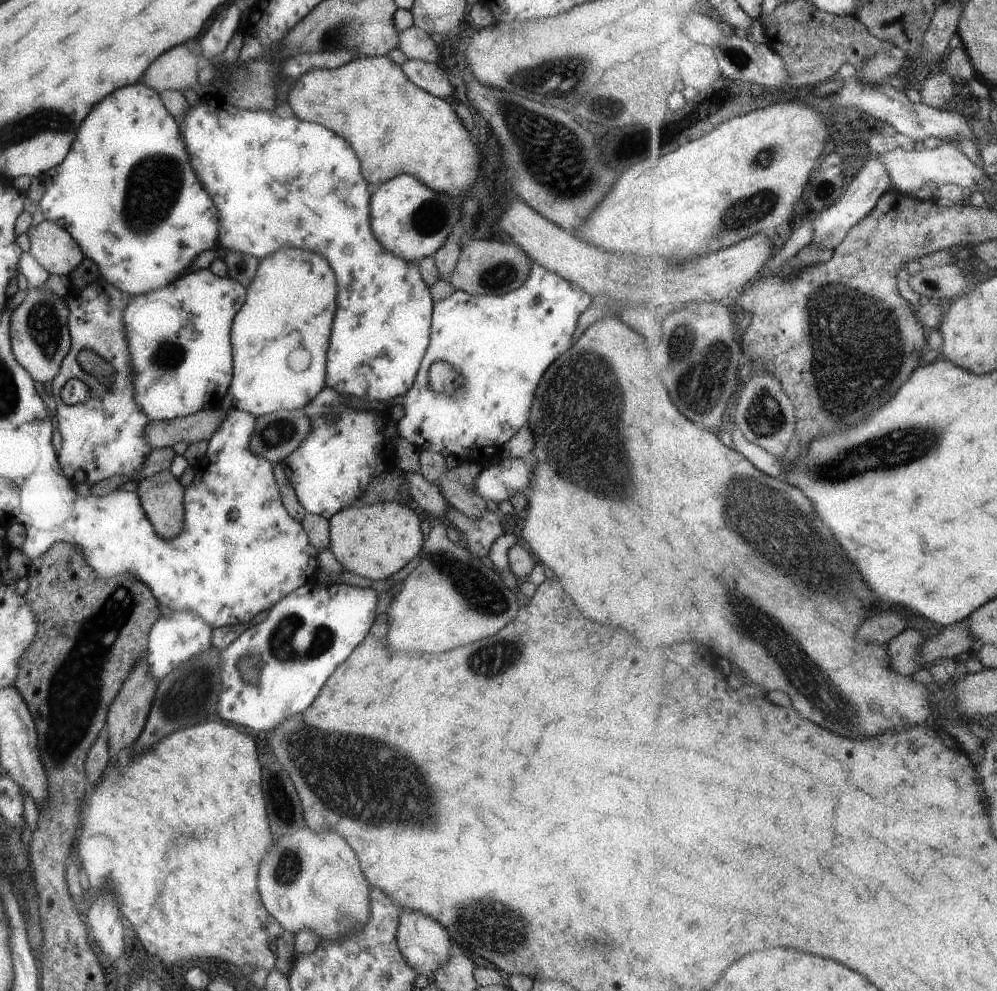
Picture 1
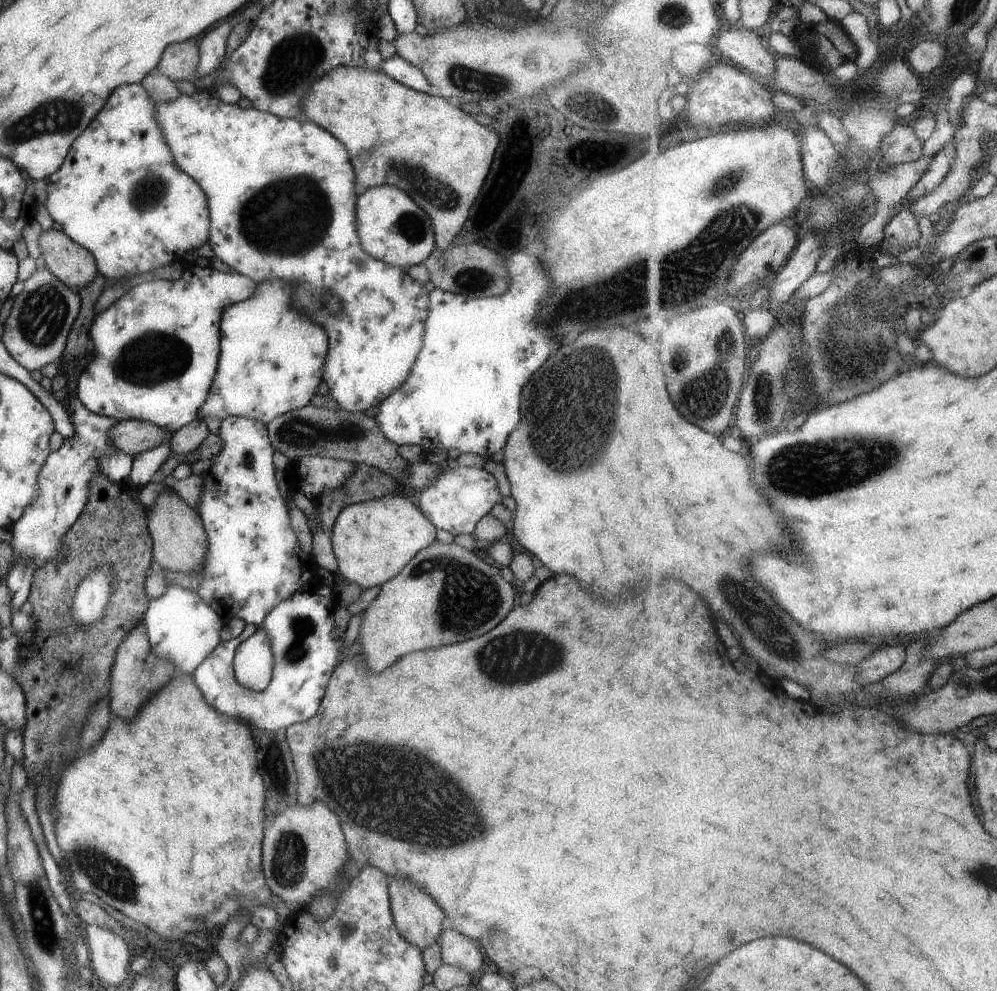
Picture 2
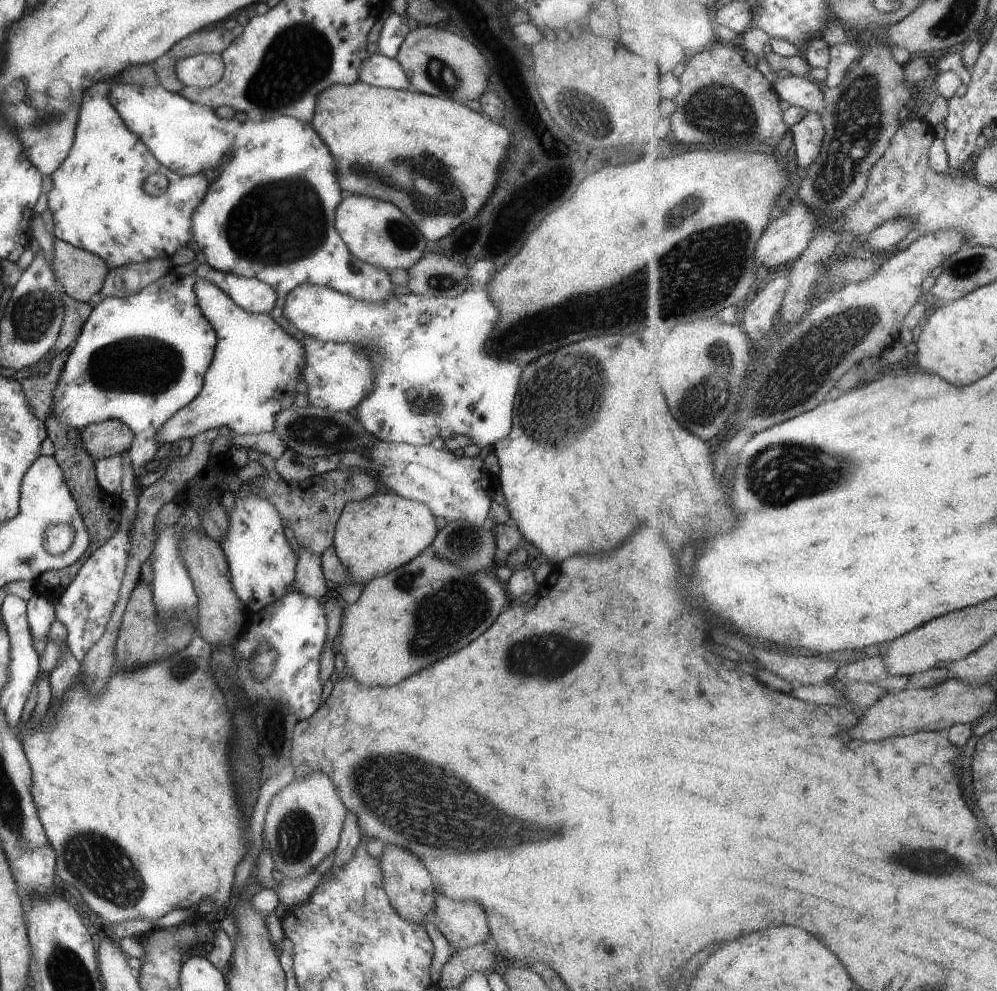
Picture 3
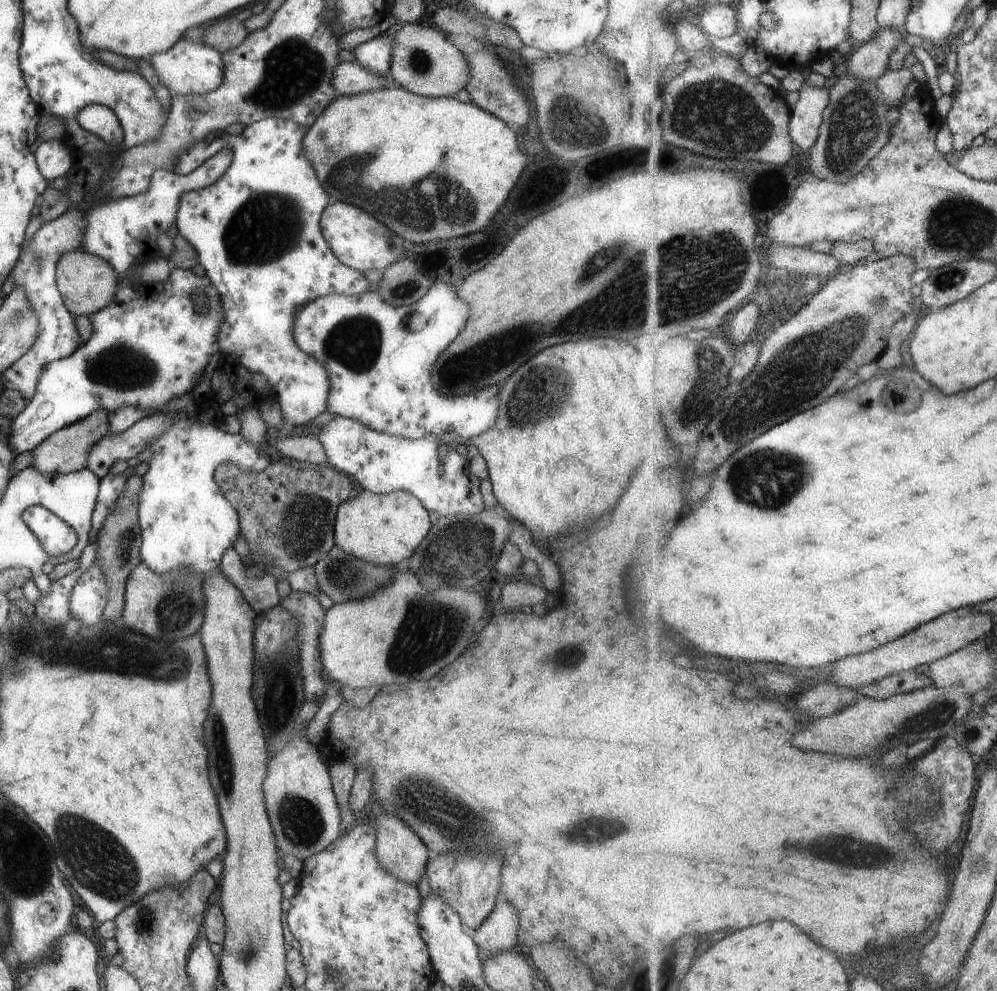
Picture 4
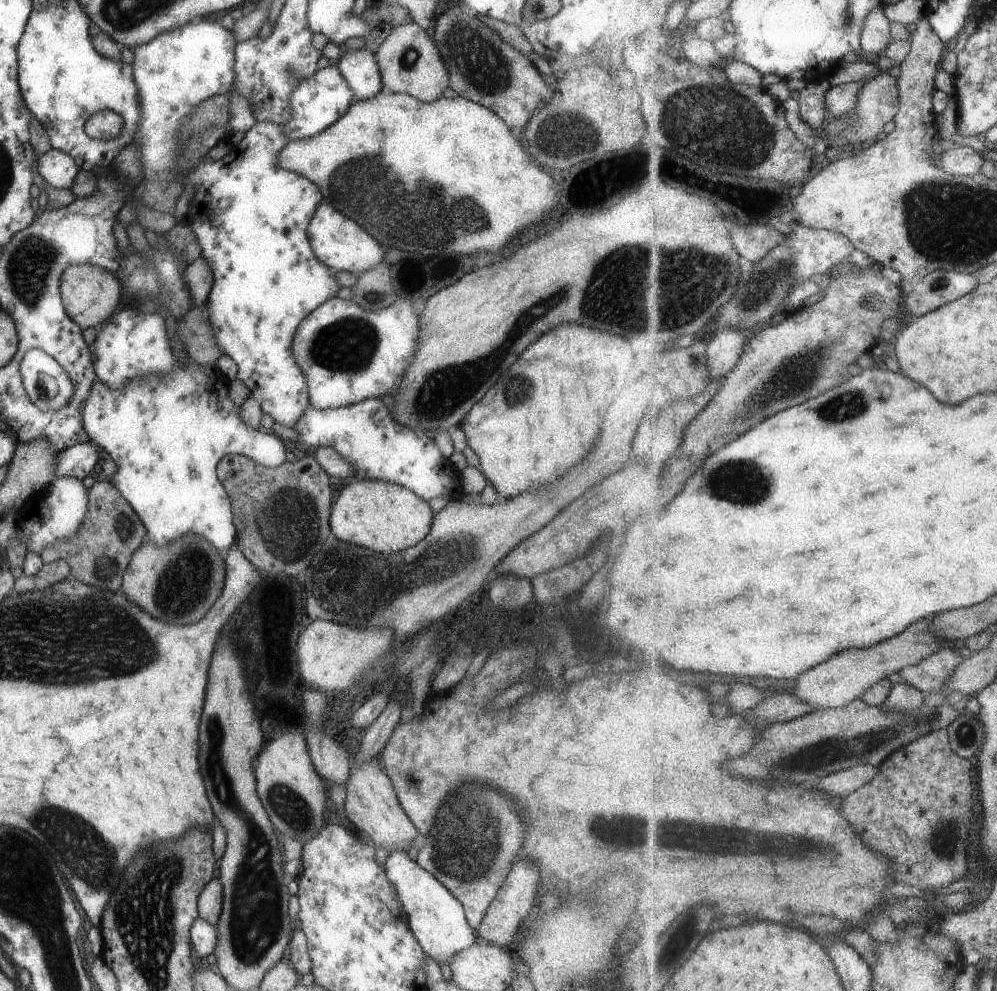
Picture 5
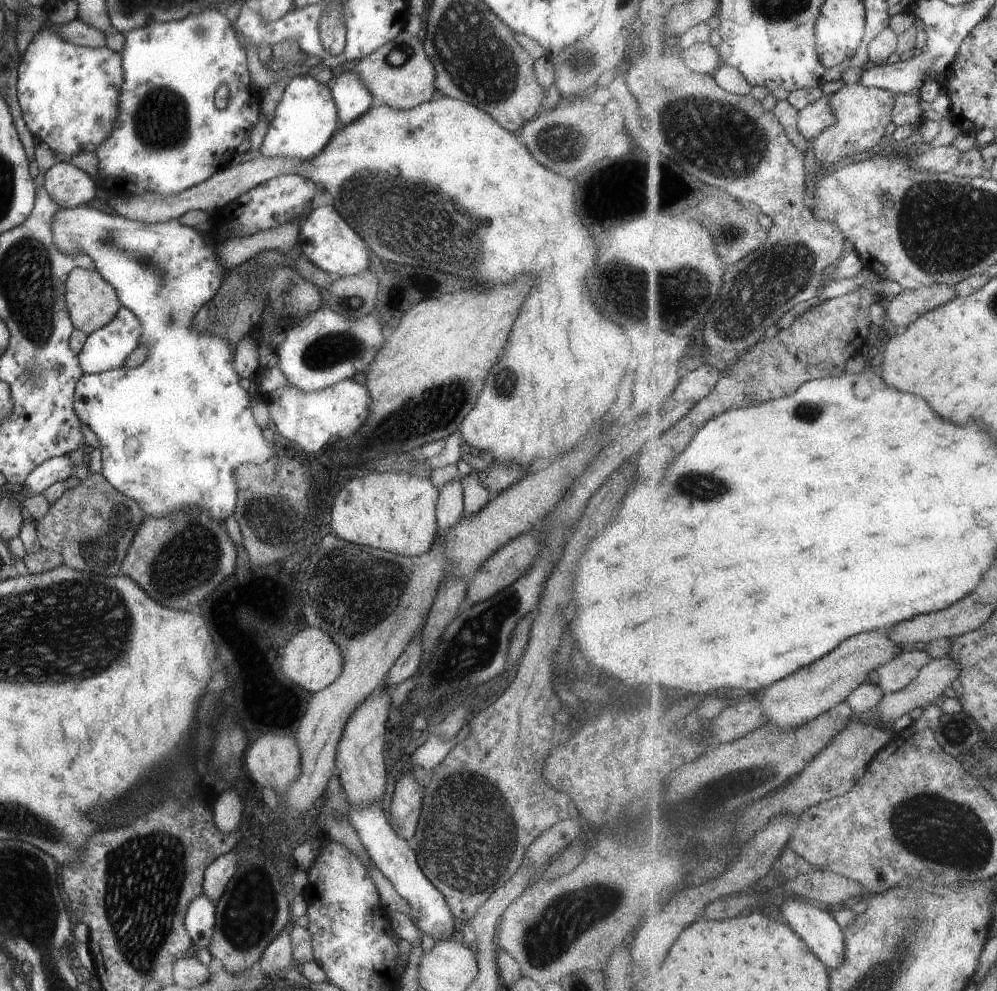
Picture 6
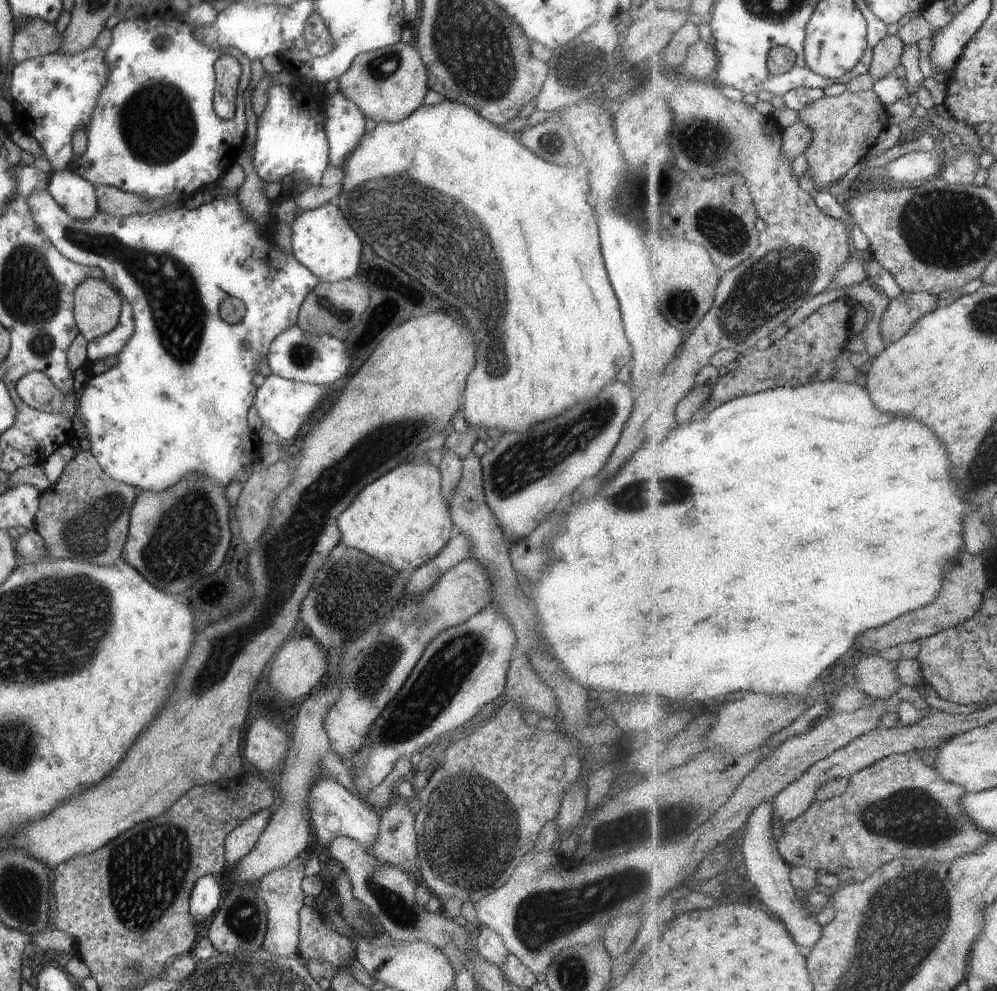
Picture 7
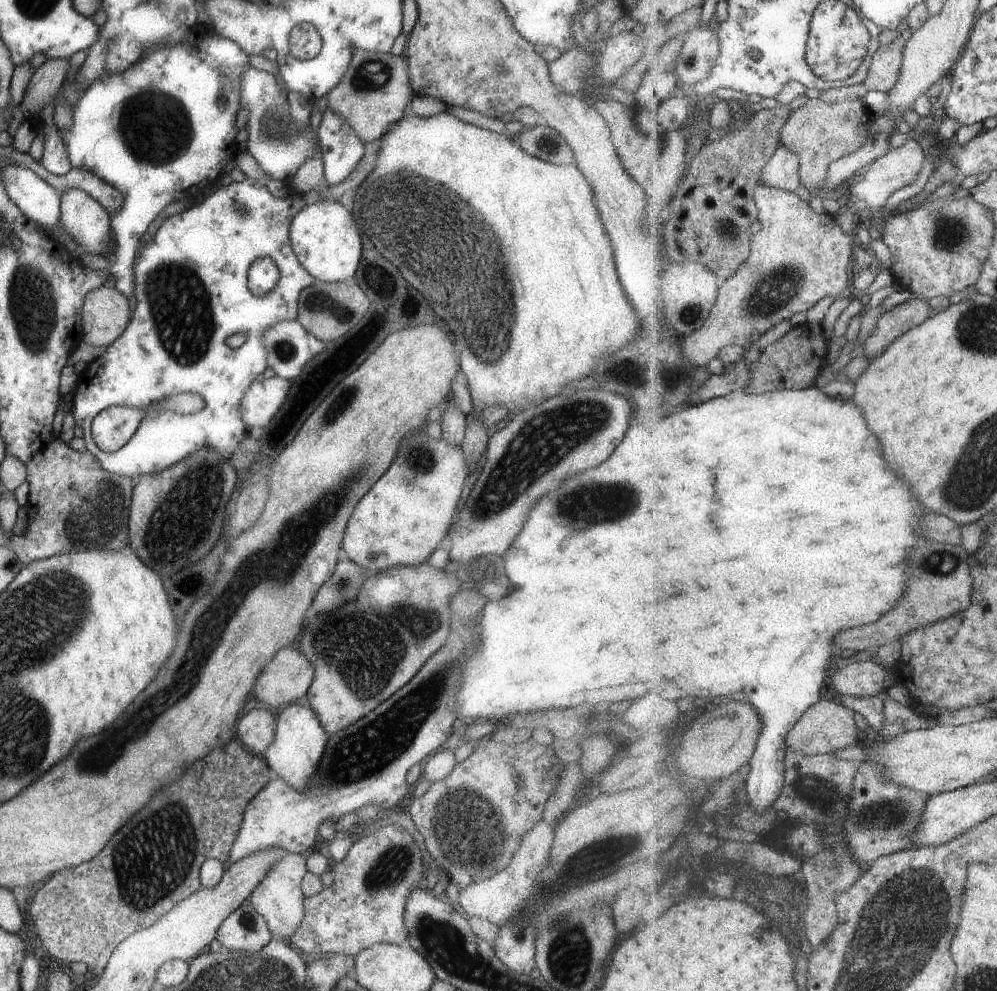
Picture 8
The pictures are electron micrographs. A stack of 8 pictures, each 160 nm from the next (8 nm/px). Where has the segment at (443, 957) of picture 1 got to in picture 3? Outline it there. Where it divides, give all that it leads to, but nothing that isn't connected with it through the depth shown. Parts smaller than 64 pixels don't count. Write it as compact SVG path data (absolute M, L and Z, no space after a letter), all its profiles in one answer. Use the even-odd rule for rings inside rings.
M391 842L383 843L383 851L378 859L383 889L389 898L389 904L402 919L416 925L423 924L423 919L429 918L429 914L433 910L435 890L432 876L422 865L422 861Z

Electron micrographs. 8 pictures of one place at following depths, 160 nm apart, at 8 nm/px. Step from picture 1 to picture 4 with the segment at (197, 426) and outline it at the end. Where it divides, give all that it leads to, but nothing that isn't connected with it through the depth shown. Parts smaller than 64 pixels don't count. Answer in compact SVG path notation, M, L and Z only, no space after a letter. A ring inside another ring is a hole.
M100 409L99 411L93 411L83 420L78 420L62 429L57 429L30 452L32 454L32 464L29 467L35 467L40 473L52 475L64 475L85 469L87 453L108 434L107 417L108 412Z

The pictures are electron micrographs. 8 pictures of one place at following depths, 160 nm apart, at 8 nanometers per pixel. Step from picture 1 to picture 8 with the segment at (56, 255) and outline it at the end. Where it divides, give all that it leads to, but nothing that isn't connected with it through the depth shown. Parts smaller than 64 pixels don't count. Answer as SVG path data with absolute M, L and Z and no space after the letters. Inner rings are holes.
M105 283L85 293L80 317L83 342L109 346L130 320L129 302L111 283Z

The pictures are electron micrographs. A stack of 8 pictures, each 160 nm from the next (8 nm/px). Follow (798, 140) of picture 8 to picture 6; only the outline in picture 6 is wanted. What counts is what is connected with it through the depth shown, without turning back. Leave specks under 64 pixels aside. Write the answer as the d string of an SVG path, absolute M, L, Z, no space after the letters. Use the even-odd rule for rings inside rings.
M853 83L844 85L831 95L833 114L837 117L833 126L828 126L813 142L816 162L821 166L834 167L839 158L844 162L853 154L861 154L871 150L885 137L887 126L892 123L896 97L893 93L880 88L866 87Z

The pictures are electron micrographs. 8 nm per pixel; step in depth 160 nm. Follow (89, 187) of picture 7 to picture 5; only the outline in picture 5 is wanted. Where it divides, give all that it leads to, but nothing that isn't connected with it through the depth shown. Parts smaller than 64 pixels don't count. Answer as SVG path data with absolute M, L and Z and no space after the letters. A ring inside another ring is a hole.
M50 147L35 158L37 172L47 185L70 190L75 174L79 171L75 161L64 152Z

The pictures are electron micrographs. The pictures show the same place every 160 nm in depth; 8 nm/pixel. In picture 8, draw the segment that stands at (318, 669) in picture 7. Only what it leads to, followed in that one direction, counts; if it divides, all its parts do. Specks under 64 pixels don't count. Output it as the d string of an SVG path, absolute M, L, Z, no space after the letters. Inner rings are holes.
M289 645L281 647L258 674L249 697L254 696L259 702L275 708L303 701L313 680L313 671L310 660L307 660L307 657L299 649L291 648Z

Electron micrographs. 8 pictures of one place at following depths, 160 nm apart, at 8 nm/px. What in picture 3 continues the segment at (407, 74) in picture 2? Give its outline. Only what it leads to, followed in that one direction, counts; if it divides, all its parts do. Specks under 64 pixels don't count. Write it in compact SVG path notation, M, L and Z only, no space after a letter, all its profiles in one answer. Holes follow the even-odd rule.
M381 55L367 56L361 62L361 68L357 72L357 82L383 86L383 88L395 88L405 90L409 86L409 80L396 58L387 58Z

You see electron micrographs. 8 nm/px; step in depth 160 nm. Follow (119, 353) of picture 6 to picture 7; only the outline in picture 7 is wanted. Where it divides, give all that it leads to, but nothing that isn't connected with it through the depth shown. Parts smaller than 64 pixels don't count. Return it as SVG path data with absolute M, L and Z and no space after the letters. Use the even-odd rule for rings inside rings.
M120 297L120 299L120 315L117 324L109 332L96 339L91 339L86 344L85 365L87 367L99 358L116 355L132 335L134 324L131 305L124 297Z

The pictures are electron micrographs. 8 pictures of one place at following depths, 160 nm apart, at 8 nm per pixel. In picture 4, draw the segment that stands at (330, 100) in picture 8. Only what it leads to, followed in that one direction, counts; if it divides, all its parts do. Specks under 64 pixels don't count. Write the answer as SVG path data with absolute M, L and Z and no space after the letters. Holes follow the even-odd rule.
M419 21L405 23L394 34L389 78L406 91L424 97L451 97L467 84L470 68L460 52L445 34L432 26L420 26Z

